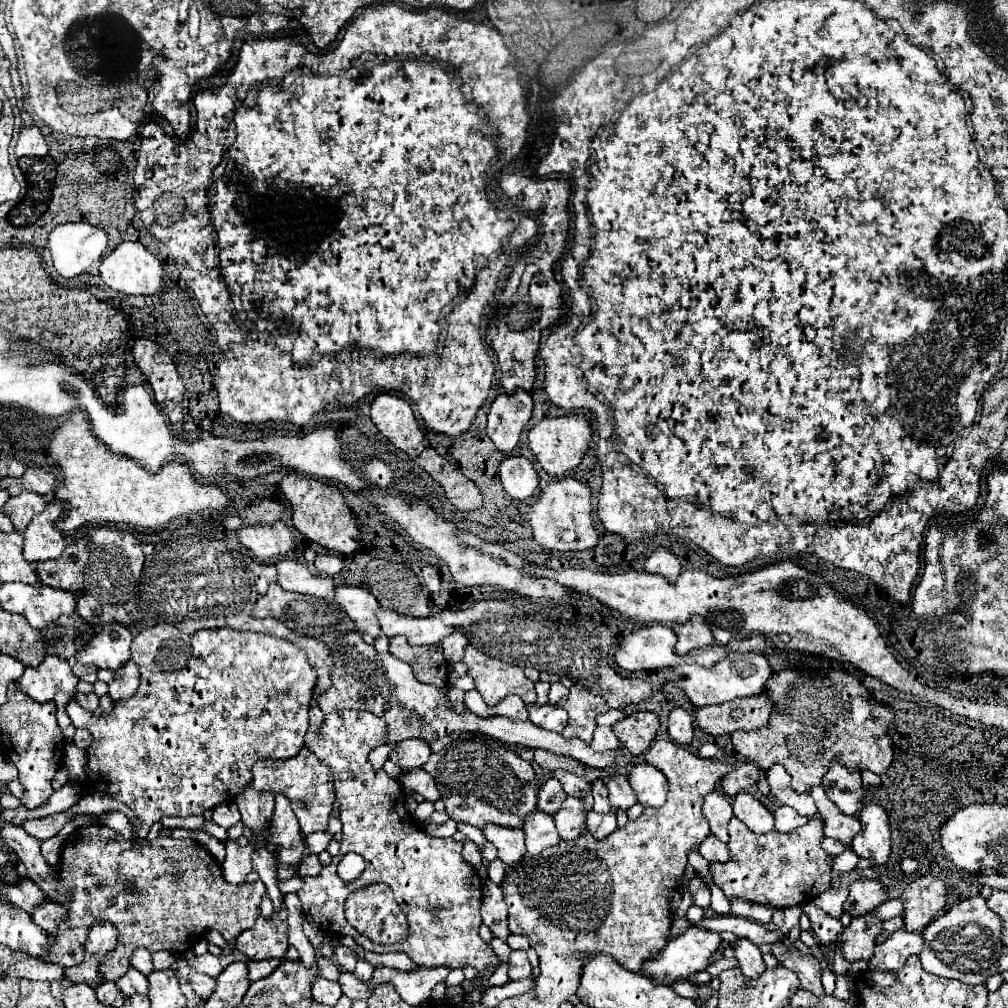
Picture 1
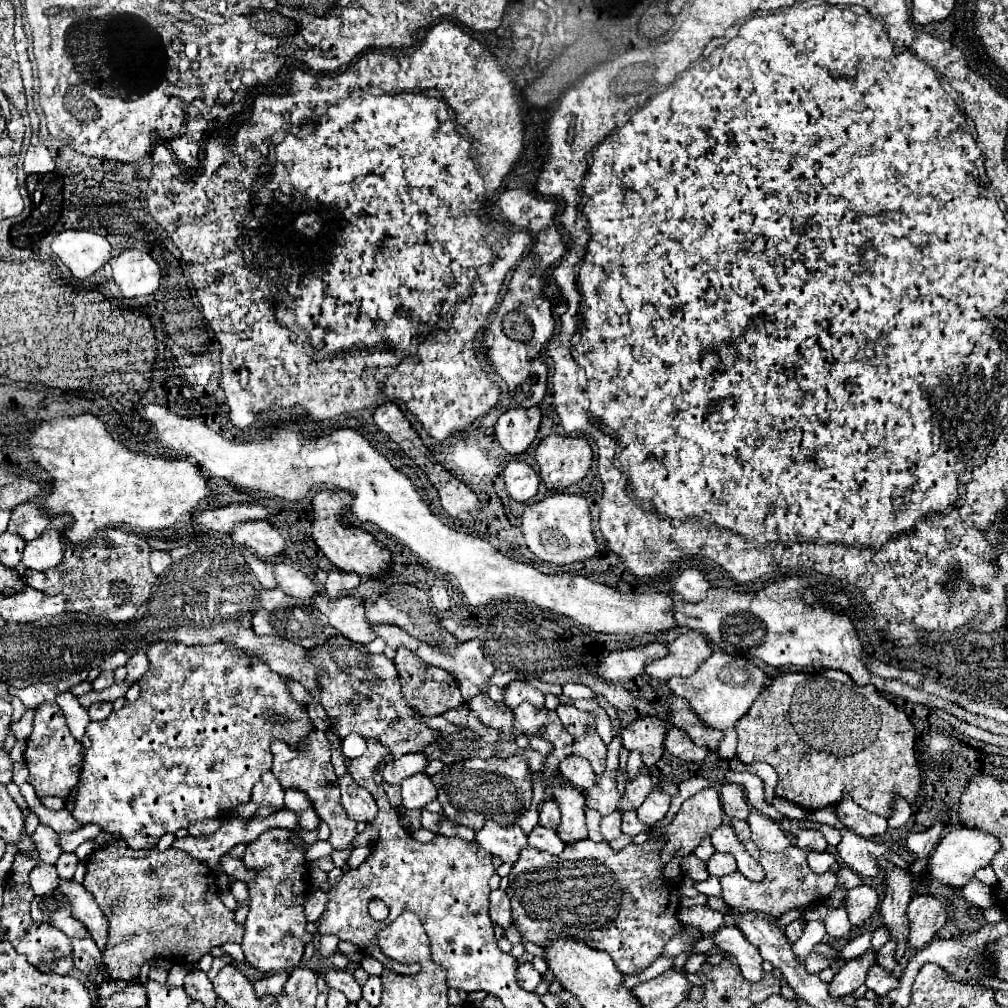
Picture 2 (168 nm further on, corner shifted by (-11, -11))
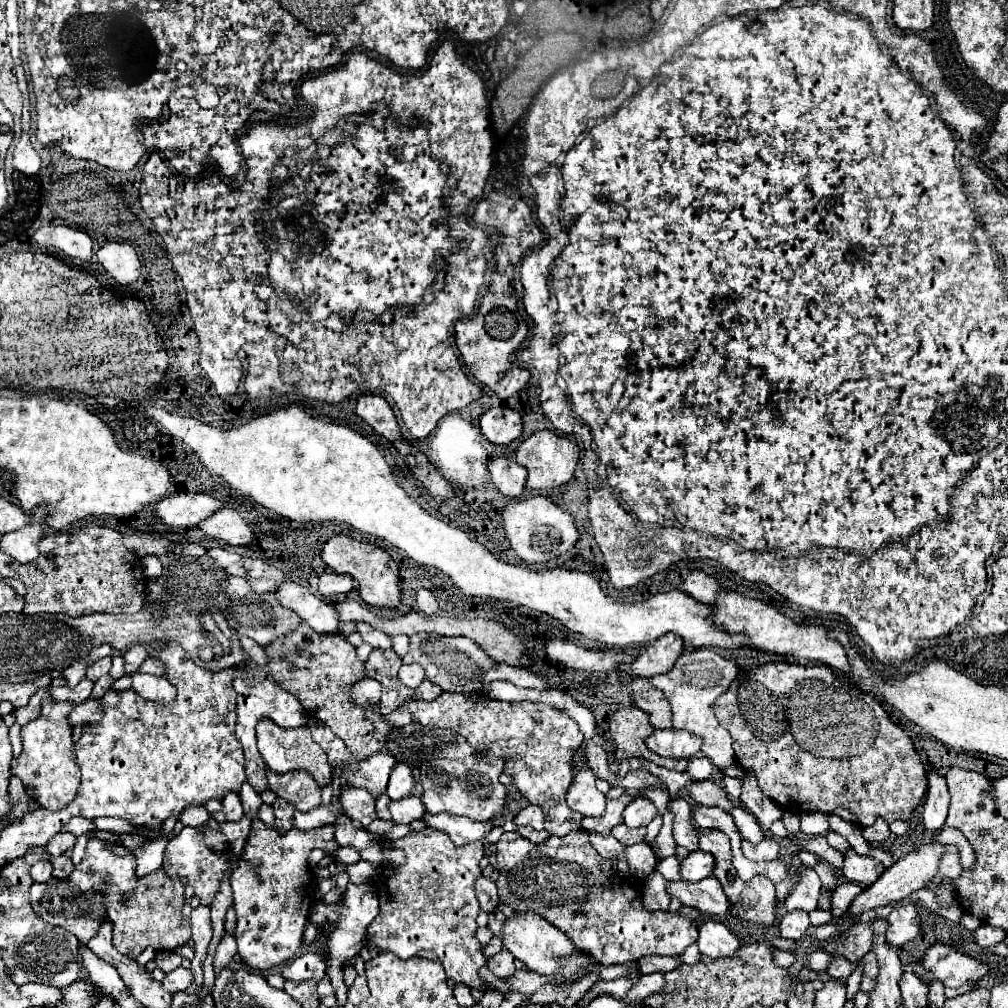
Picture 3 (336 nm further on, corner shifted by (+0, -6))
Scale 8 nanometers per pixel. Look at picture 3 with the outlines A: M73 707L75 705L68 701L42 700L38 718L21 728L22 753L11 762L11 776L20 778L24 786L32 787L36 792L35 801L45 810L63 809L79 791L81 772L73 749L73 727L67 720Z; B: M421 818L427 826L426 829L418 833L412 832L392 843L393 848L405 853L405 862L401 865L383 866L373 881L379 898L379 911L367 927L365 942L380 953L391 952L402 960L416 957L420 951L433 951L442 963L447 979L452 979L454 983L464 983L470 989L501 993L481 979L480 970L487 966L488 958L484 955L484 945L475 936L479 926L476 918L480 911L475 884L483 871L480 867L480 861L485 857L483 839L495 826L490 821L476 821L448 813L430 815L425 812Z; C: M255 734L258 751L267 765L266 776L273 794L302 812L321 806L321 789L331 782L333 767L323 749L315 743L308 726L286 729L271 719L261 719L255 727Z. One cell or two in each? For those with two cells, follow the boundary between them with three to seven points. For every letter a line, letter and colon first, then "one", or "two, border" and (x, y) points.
A: one
B: two, border (427, 826), (442, 831), (453, 842), (458, 844), (465, 844), (473, 840), (482, 841)
C: two, border (267, 770), (280, 773), (289, 770), (304, 770), (311, 776), (320, 790)

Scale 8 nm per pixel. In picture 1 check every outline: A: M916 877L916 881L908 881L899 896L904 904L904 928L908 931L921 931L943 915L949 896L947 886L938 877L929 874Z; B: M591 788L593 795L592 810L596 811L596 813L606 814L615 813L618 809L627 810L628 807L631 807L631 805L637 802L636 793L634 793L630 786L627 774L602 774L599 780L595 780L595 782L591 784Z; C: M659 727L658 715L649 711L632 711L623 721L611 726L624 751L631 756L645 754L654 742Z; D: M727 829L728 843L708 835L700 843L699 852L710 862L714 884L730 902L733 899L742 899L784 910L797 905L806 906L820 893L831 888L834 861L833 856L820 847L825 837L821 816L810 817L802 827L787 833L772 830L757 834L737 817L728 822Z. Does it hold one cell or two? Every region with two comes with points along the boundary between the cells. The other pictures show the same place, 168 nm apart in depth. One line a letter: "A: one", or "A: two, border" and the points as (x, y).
A: one
B: two, border (600, 778), (606, 787), (610, 801), (617, 809)
C: one
D: two, border (727, 843), (731, 858), (723, 862), (712, 861), (710, 863)

